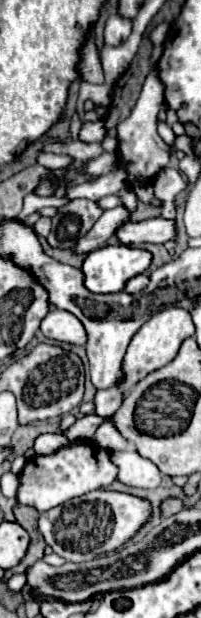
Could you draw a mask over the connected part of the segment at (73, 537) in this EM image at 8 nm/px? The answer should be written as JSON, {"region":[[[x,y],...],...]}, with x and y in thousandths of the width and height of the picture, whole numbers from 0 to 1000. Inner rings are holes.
{"region":[[[493,790],[214,828],[194,838],[194,861],[214,864],[224,877],[264,883],[274,896],[343,909],[433,909],[532,893],[592,890],[731,845],[751,845],[751,835],[761,825],[731,806]]]}

